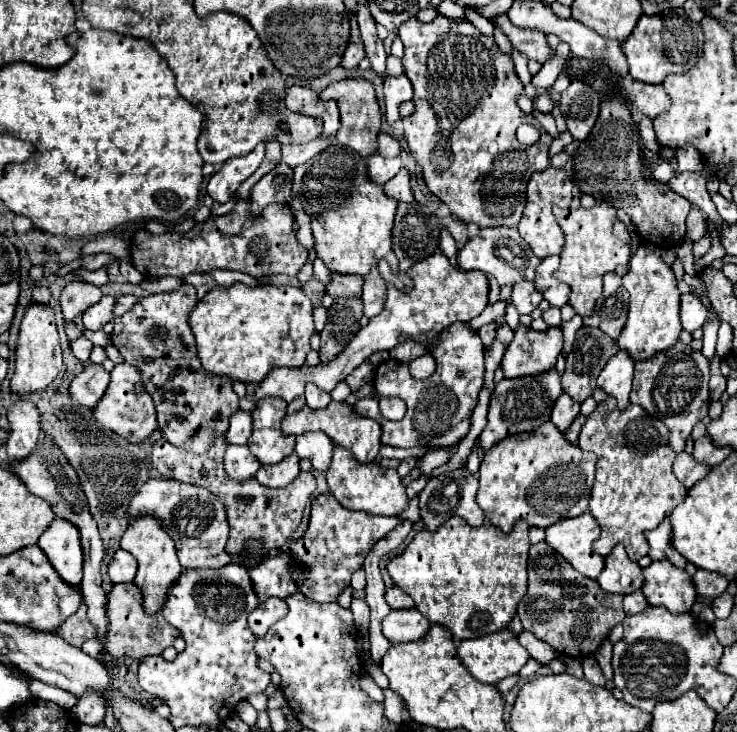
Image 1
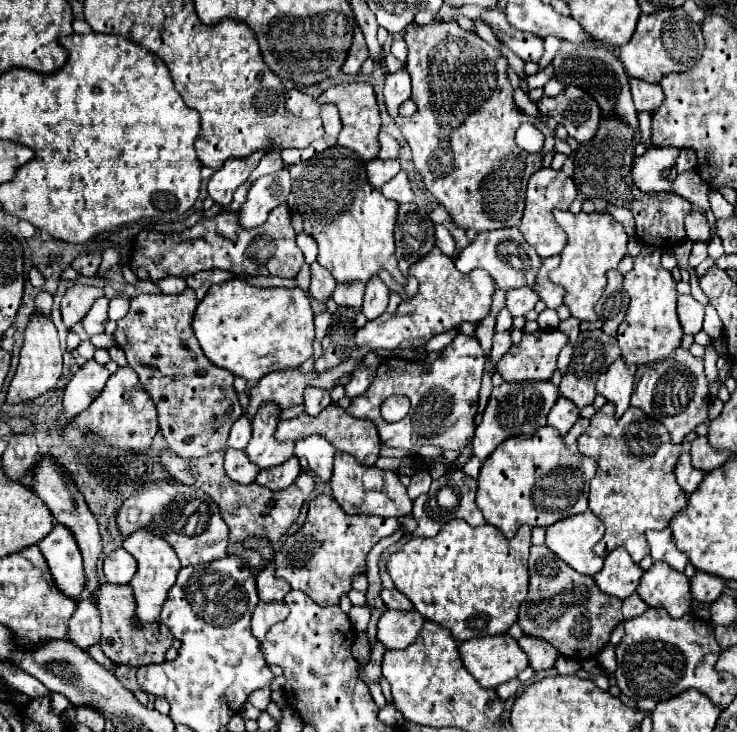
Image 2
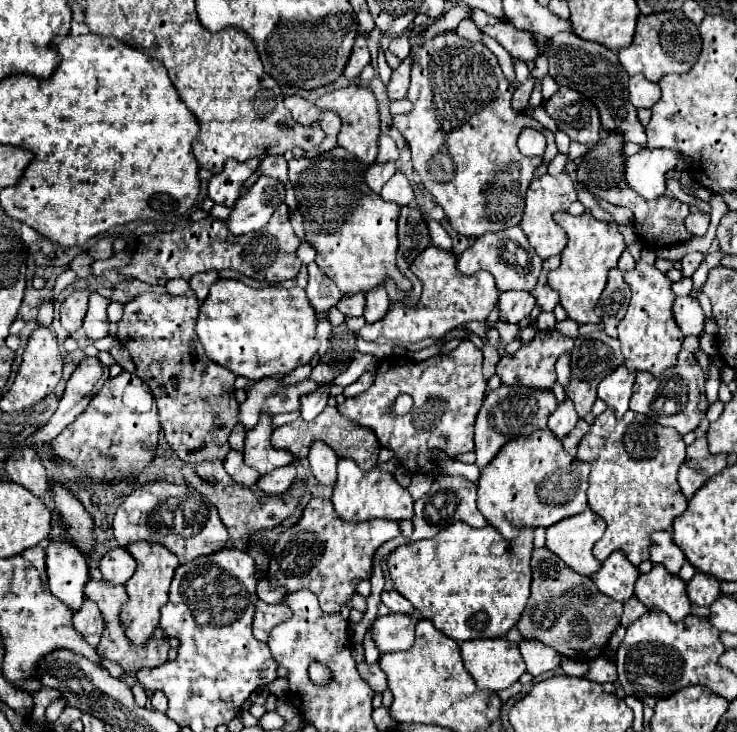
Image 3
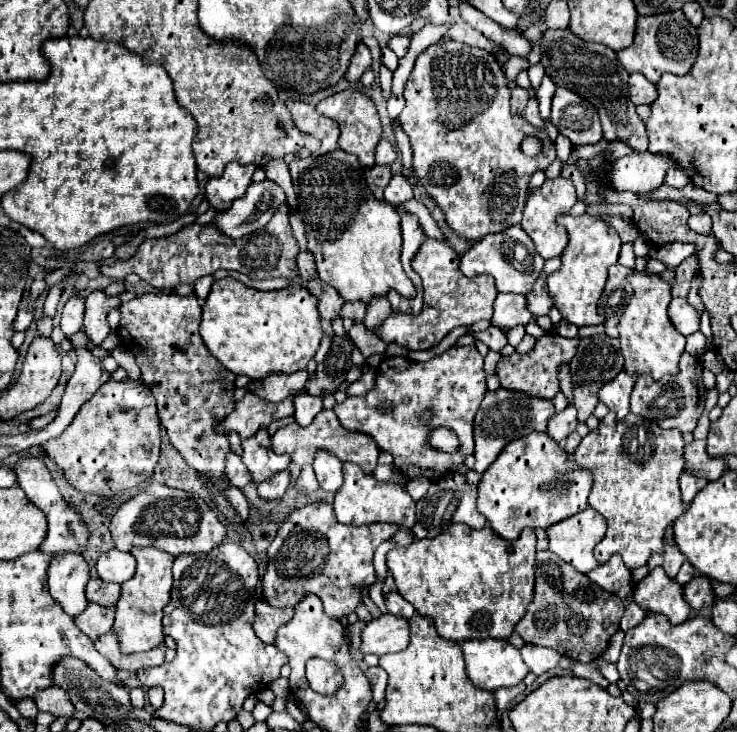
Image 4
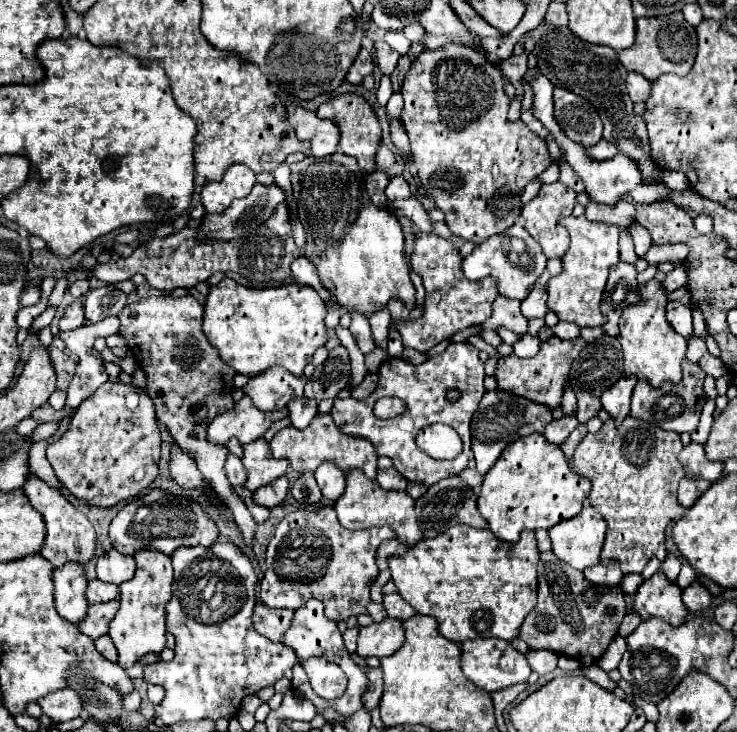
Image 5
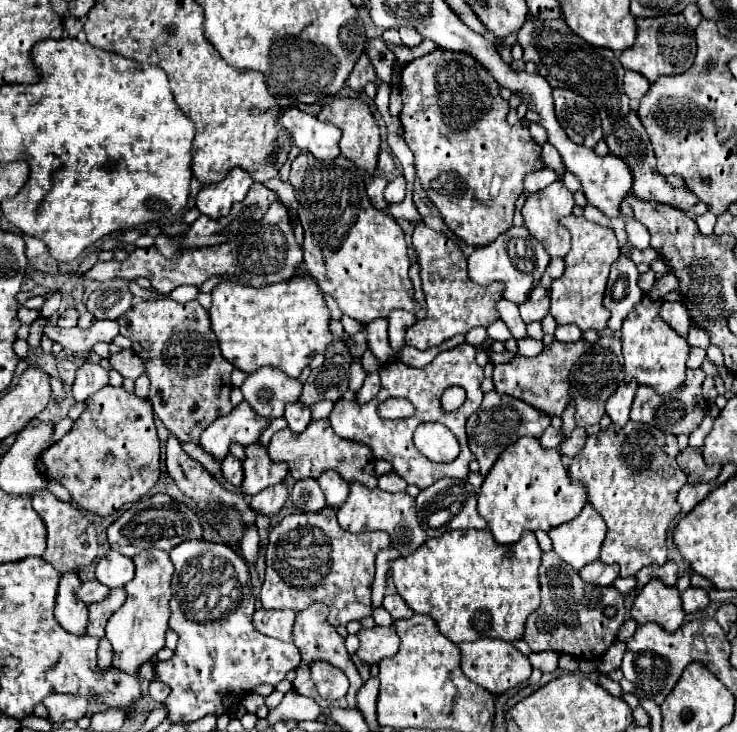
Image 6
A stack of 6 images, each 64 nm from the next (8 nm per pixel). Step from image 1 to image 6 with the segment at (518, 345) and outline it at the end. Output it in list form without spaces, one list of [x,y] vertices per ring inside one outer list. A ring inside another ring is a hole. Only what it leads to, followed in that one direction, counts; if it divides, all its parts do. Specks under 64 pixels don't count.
[[[554,340],[550,346],[544,346],[542,354],[538,354],[536,358],[524,358],[524,356],[514,356],[510,362],[502,362],[494,366],[494,386],[496,392],[500,394],[508,394],[514,398],[520,398],[528,404],[532,404],[534,408],[542,408],[546,414],[554,416],[554,414],[562,414],[562,410],[566,408],[568,400],[570,400],[570,368],[572,364],[590,348],[590,344],[586,340],[578,340],[578,342],[558,342]]]

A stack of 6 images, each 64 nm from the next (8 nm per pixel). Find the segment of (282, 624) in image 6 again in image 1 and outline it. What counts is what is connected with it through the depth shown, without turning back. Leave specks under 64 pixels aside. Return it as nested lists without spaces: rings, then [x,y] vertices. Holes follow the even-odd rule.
[[[268,598],[262,604],[254,608],[254,612],[248,616],[248,626],[254,632],[254,636],[264,636],[268,628],[278,622],[288,612],[288,606],[282,598]]]

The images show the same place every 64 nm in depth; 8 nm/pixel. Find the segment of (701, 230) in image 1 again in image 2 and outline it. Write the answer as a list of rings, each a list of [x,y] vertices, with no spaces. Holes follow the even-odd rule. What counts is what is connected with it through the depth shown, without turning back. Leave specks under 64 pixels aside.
[[[692,210],[686,216],[684,224],[686,224],[686,234],[688,234],[690,240],[708,240],[710,238],[710,228],[708,228],[704,212]]]

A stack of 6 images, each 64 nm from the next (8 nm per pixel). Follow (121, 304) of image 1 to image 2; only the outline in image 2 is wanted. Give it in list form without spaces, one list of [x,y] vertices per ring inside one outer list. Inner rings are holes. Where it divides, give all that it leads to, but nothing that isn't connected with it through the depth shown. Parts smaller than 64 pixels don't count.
[[[122,296],[112,298],[110,300],[110,310],[108,310],[110,318],[118,318],[120,320],[128,312],[128,306],[130,306],[130,300],[128,298],[122,298]]]

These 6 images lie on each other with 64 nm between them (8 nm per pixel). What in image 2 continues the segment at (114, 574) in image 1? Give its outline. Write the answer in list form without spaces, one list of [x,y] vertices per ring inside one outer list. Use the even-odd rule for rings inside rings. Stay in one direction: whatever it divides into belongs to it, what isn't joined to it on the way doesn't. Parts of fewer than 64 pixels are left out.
[[[118,548],[106,556],[104,574],[110,584],[128,584],[136,574],[136,560],[124,548]]]

